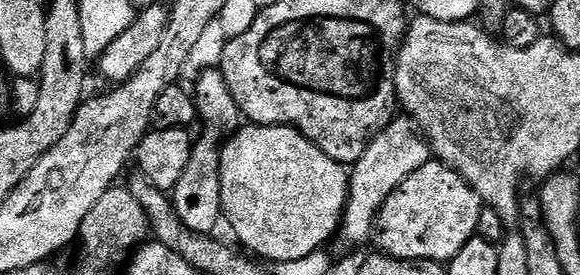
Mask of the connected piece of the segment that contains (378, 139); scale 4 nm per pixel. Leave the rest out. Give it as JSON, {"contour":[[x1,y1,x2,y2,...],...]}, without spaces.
{"contour":[[394,118,366,146,366,154,351,165,348,177,348,201,344,207,344,219,338,229,339,239,348,244,364,244,373,239,376,219,390,194,410,178,414,170,422,170,433,159,428,141,424,139,416,123,407,118]]}

